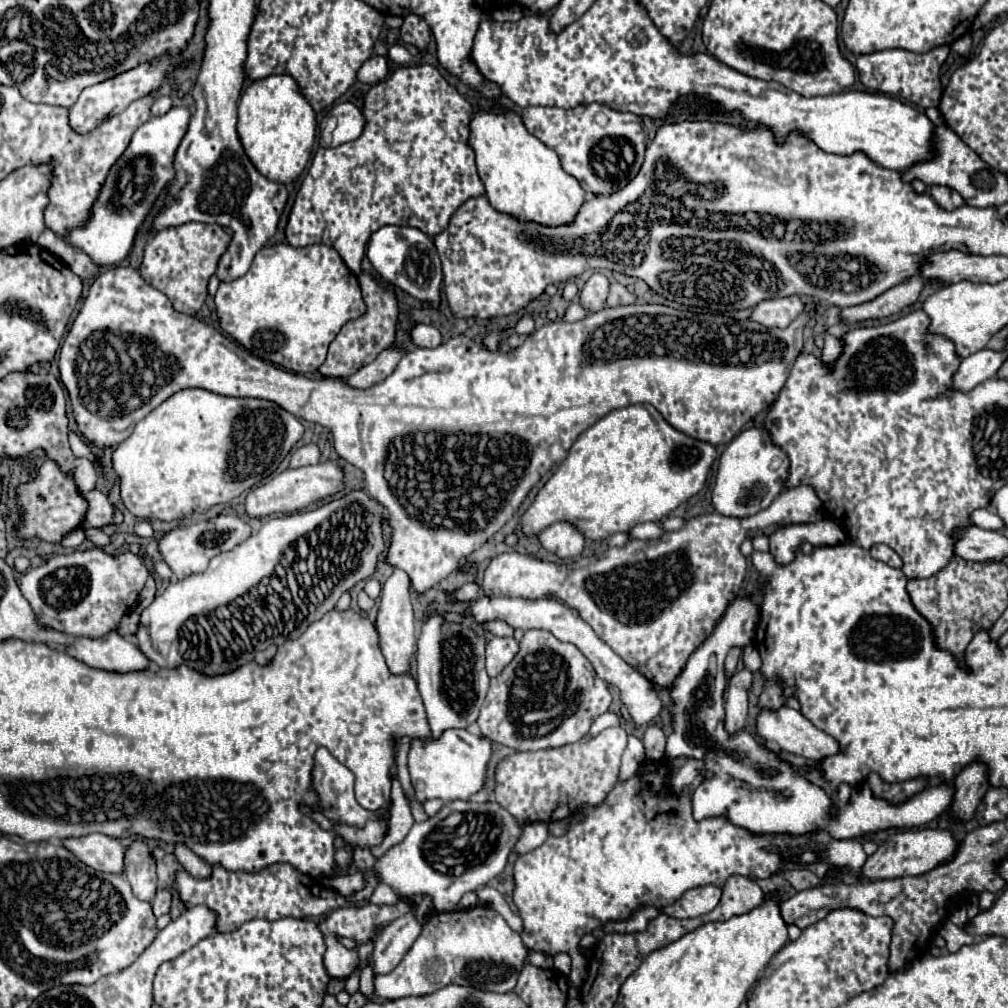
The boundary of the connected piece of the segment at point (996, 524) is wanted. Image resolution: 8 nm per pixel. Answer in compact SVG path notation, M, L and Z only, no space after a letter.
M991 507L973 511L971 521L981 529L995 529L995 531L1003 529L1003 519L999 519L999 515L995 515L995 509L991 509Z

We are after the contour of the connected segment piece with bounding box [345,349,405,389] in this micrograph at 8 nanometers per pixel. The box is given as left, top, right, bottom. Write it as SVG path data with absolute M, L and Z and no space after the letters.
M389 349L379 353L373 363L361 367L355 375L345 379L345 383L359 389L367 389L367 387L373 387L375 383L381 383L383 379L387 379L387 375L391 375L391 371L395 371L403 353L405 353L403 349Z

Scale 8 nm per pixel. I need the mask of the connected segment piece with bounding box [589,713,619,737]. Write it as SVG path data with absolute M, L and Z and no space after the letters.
M603 713L599 719L595 719L595 723L589 729L589 737L597 737L603 729L619 725L619 717L615 713Z

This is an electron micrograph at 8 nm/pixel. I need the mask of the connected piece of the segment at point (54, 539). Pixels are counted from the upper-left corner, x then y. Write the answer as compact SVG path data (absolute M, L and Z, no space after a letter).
M45 461L39 467L35 479L19 487L19 503L21 503L21 531L19 537L39 537L49 543L59 543L63 535L71 533L81 525L87 503L77 493L75 483L59 471L53 461Z

